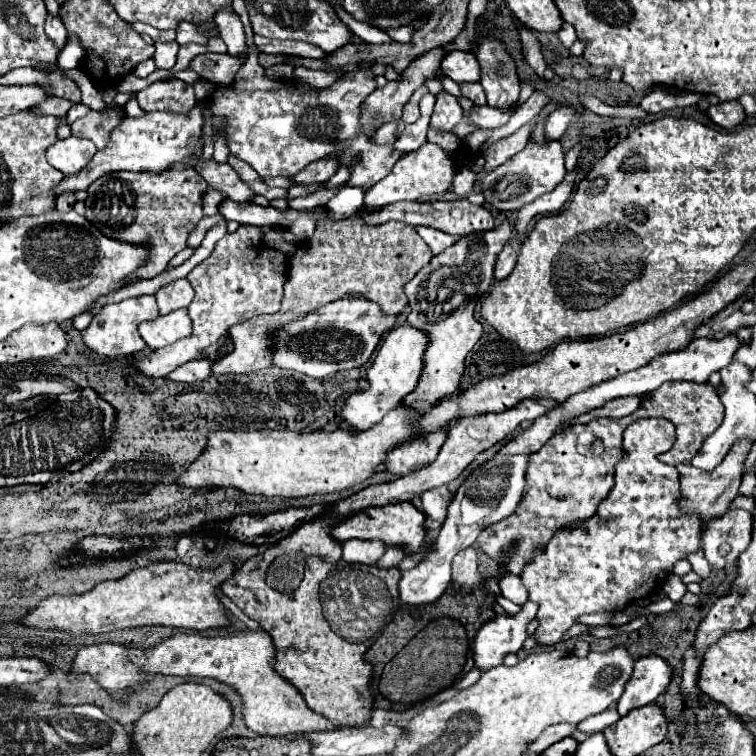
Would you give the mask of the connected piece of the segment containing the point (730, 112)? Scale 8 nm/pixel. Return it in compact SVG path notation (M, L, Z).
M724 101L724 103L718 103L718 105L710 105L706 109L706 115L722 129L728 129L732 131L734 127L738 127L746 115L744 115L744 109L738 101Z

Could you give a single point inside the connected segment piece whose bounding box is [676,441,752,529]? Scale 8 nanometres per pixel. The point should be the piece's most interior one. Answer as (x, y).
(710, 494)

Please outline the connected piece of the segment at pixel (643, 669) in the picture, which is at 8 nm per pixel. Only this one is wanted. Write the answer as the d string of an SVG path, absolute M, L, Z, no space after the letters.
M648 655L636 661L634 673L626 683L626 689L616 703L618 713L626 715L636 707L644 707L662 695L672 681L672 667L658 655Z

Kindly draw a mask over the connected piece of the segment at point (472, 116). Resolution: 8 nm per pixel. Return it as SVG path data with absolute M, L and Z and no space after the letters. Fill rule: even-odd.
M516 103L510 109L496 109L490 105L474 105L468 113L468 121L476 125L476 129L498 129L506 125L514 113Z

